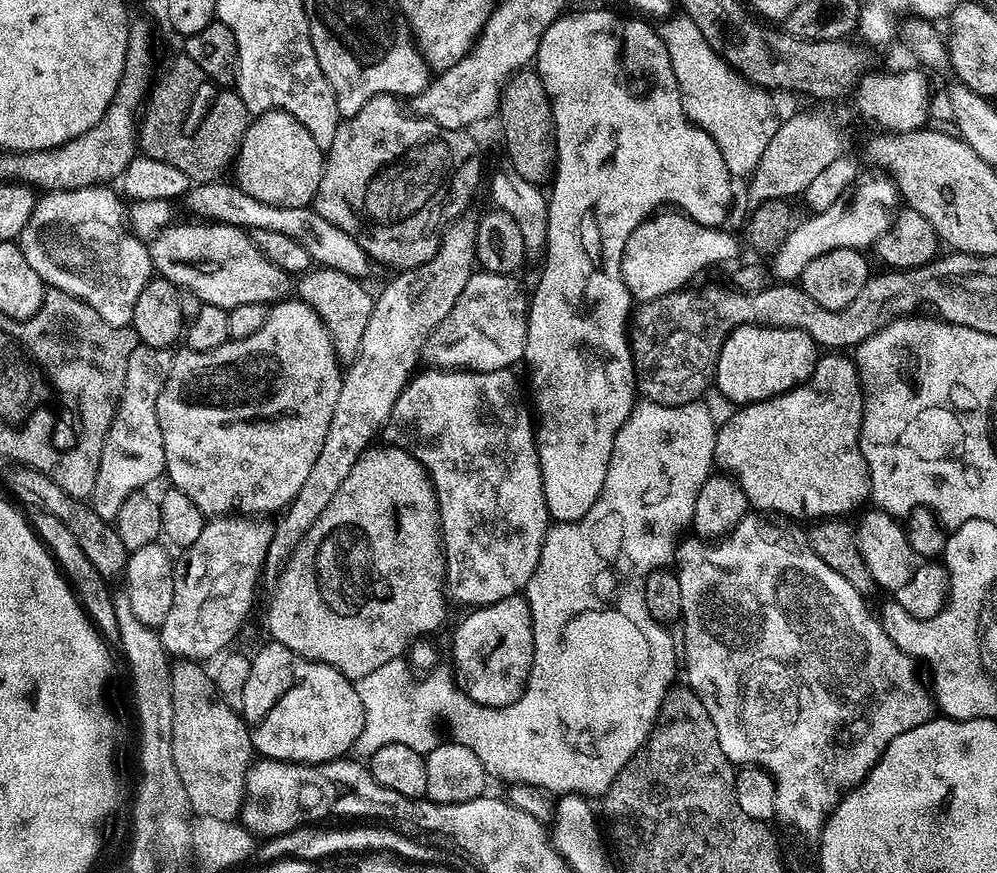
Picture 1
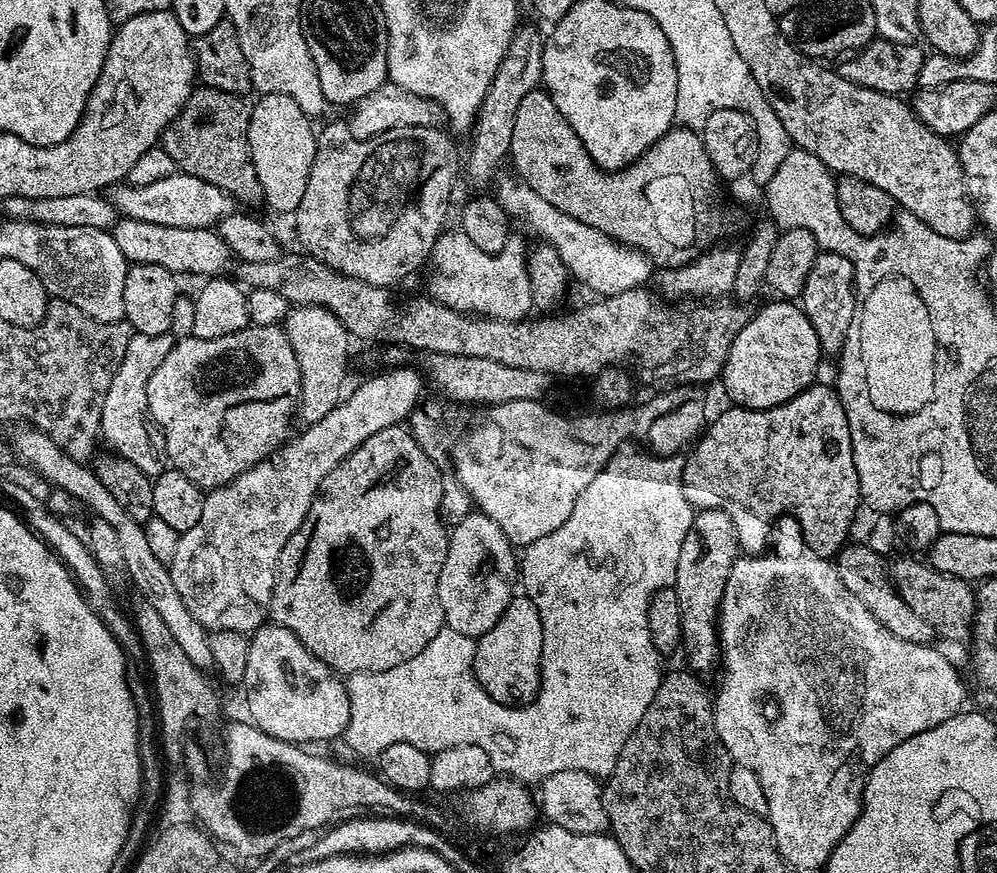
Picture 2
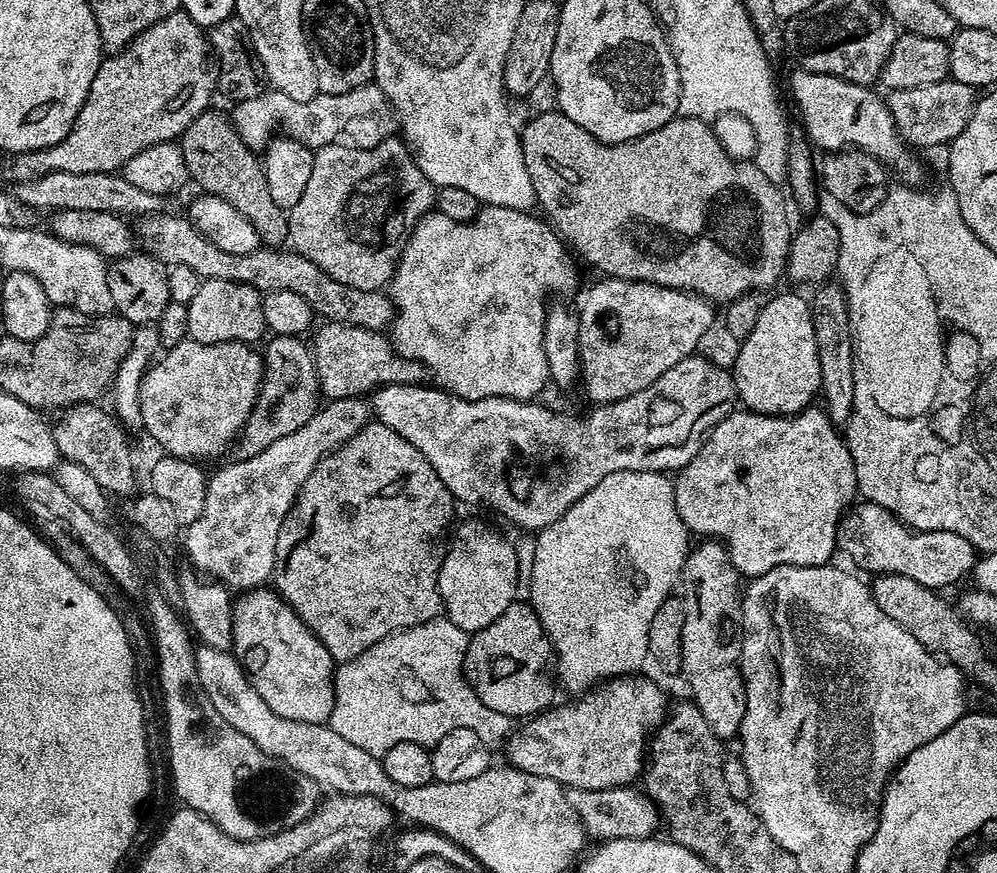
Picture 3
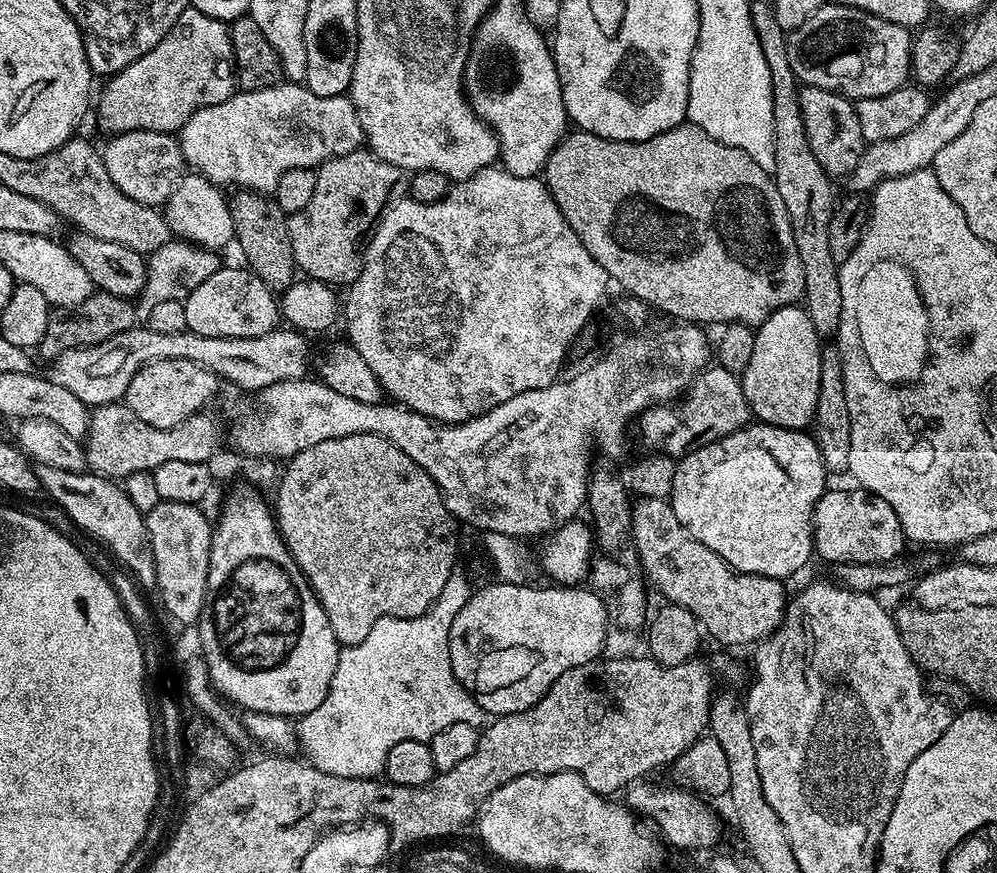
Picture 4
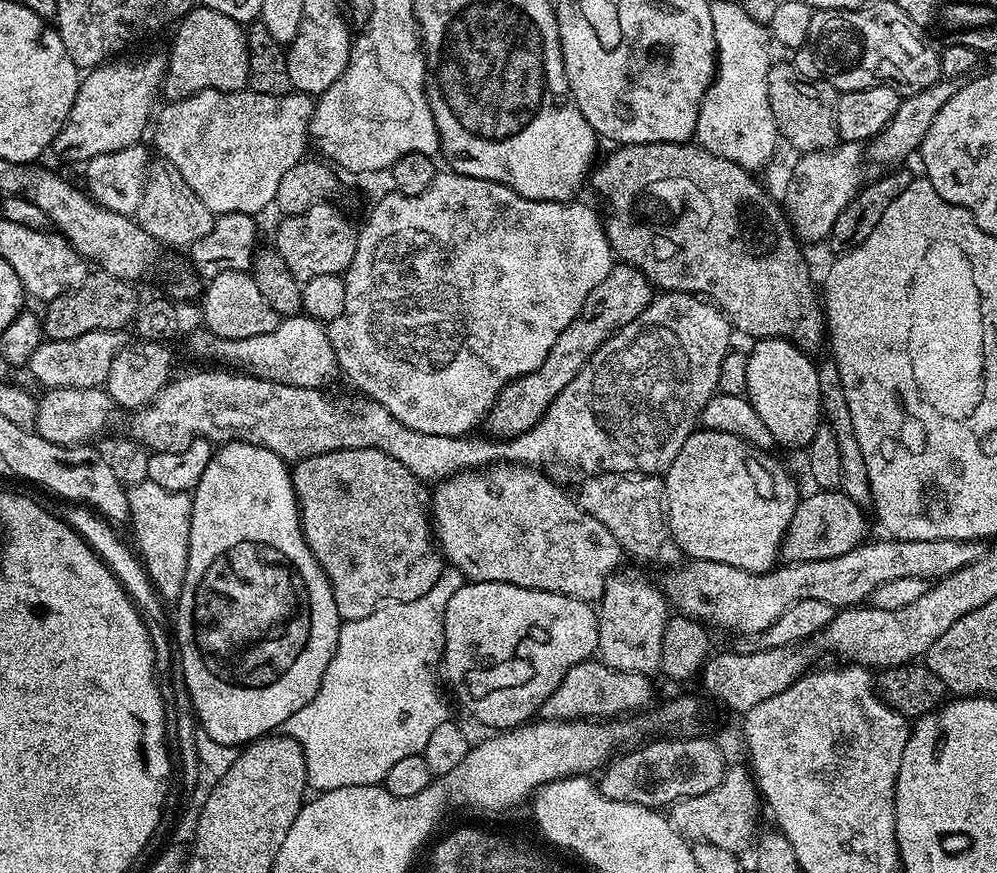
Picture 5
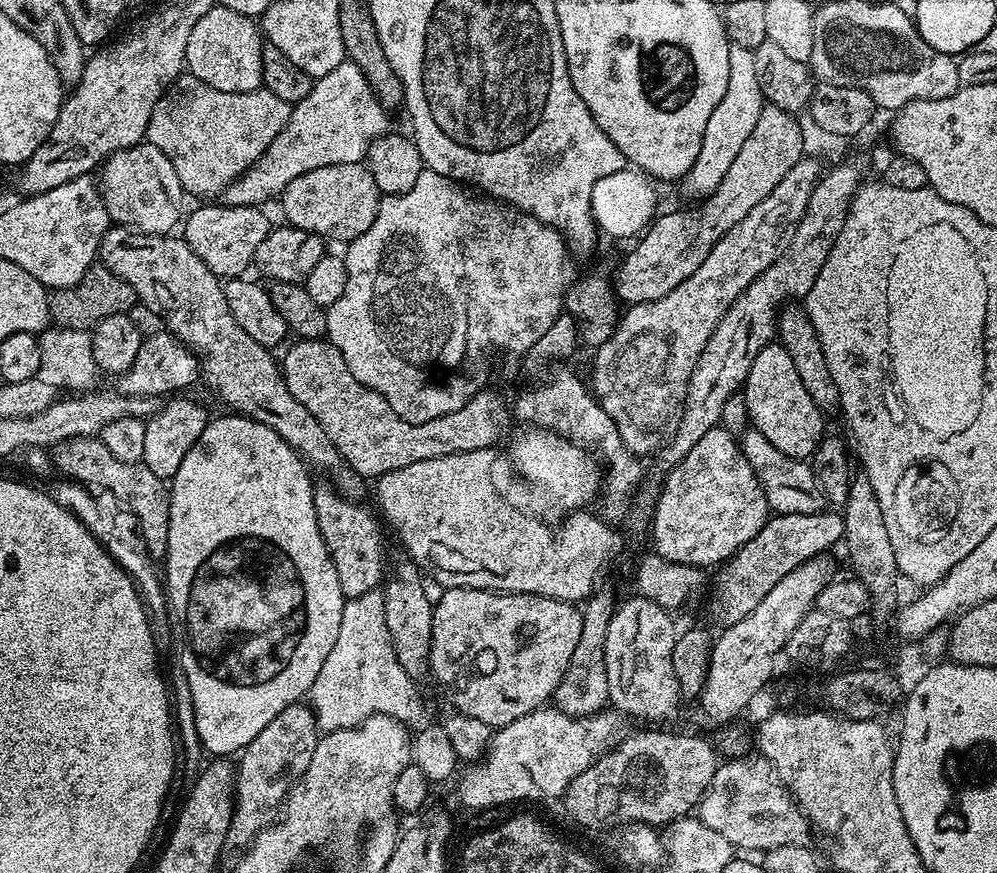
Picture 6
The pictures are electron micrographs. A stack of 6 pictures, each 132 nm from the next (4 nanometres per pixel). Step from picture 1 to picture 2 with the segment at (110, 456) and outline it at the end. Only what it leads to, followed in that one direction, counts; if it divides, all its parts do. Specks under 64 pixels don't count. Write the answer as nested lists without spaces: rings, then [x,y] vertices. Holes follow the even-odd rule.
[[[169,332],[162,335],[133,333],[119,369],[110,384],[110,390],[107,391],[100,415],[101,437],[111,447],[109,449],[115,455],[120,455],[134,466],[138,466],[150,478],[158,476],[163,471],[166,453],[163,447],[154,448],[150,438],[145,386],[148,384],[150,374],[162,364],[162,359],[166,358],[175,341],[176,338]]]

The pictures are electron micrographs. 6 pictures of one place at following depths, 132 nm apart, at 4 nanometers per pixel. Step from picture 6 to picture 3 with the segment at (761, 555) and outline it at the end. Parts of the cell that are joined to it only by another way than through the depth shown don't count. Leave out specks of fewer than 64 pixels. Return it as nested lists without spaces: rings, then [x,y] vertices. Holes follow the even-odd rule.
[[[856,502],[845,512],[840,519],[836,531],[836,542],[841,553],[845,552],[860,568],[865,568],[871,574],[902,574],[906,578],[914,578],[922,586],[933,590],[945,590],[951,584],[956,584],[960,579],[967,577],[976,566],[978,550],[962,534],[950,534],[950,530],[930,530],[917,532],[907,524],[896,519],[892,513],[887,512],[882,506],[867,502]]]

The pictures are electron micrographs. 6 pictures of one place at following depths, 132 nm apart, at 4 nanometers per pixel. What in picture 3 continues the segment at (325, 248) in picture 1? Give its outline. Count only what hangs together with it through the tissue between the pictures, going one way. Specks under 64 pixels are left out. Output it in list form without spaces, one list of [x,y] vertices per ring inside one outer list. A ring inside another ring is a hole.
[[[51,172],[35,180],[17,180],[11,185],[10,191],[14,198],[18,198],[18,202],[22,202],[33,210],[39,210],[39,208],[52,208],[51,210],[56,212],[102,210],[139,218],[148,216],[152,212],[163,212],[166,208],[163,195],[139,189],[123,174],[110,172],[87,172],[86,174]]]

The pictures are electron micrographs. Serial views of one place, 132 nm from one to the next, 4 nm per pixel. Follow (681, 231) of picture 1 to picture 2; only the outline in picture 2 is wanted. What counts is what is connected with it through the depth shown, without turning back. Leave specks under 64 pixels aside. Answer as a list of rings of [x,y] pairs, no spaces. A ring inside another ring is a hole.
[[[519,178],[504,180],[494,189],[494,195],[509,214],[509,217],[525,220],[545,245],[557,252],[558,258],[565,264],[569,277],[580,284],[585,284],[597,297],[622,294],[631,288],[647,285],[648,275],[654,271],[653,265],[639,248],[628,248],[617,240],[611,240],[606,234],[562,214],[542,194],[530,190],[530,186]]]

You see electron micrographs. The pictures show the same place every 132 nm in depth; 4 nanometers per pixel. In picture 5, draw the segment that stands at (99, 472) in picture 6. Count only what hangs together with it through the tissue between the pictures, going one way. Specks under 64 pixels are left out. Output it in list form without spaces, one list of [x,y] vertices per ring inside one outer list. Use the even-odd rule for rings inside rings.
[[[149,479],[128,488],[130,525],[136,531],[134,548],[156,595],[164,602],[175,602],[182,594],[182,582],[188,569],[191,513],[192,497],[187,492],[171,492]]]

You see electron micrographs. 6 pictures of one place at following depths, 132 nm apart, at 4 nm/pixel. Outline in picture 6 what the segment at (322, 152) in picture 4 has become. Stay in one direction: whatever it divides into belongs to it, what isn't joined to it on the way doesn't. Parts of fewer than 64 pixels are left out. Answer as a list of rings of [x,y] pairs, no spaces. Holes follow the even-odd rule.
[[[181,74],[165,89],[161,97],[158,98],[153,113],[150,114],[146,140],[147,143],[158,146],[158,150],[162,150],[162,154],[166,154],[166,158],[170,158],[170,166],[174,166],[174,174],[178,174],[178,182],[185,193],[193,192],[196,196],[204,196],[200,198],[216,198],[261,156],[266,150],[266,146],[270,146],[270,142],[274,142],[274,138],[280,133],[282,126],[286,126],[291,113],[292,105],[282,102],[282,98],[277,98],[275,94],[270,94],[263,90],[259,92],[247,92],[246,94],[230,94],[222,90],[214,90],[214,86],[206,86],[206,82],[202,82],[198,78]]]

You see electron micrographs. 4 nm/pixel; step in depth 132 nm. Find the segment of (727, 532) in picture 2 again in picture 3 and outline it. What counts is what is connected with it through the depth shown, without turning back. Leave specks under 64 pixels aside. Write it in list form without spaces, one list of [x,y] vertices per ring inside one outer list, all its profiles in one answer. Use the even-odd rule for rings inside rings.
[[[708,538],[689,551],[682,573],[682,599],[684,621],[680,672],[688,679],[691,703],[702,710],[706,726],[710,726],[721,741],[728,742],[742,726],[746,714],[746,690],[744,675],[740,673],[740,651],[744,641],[740,623],[742,577],[721,541]]]

